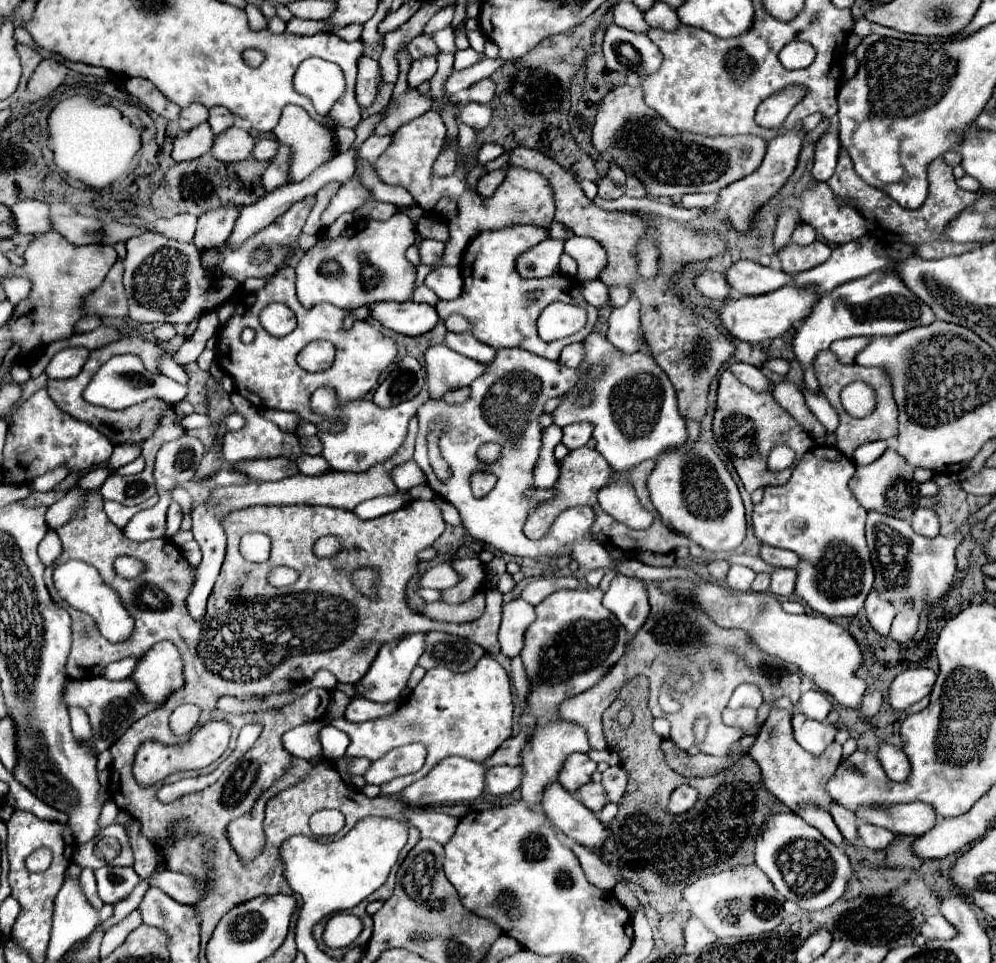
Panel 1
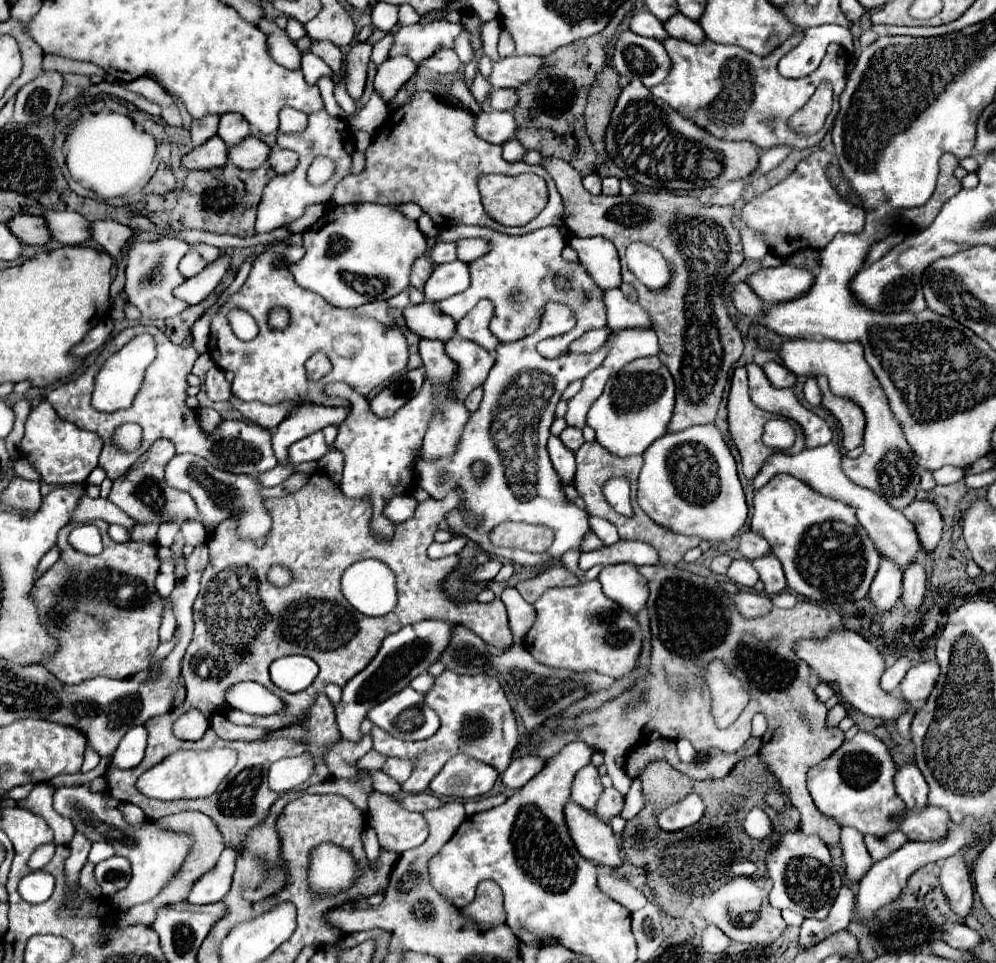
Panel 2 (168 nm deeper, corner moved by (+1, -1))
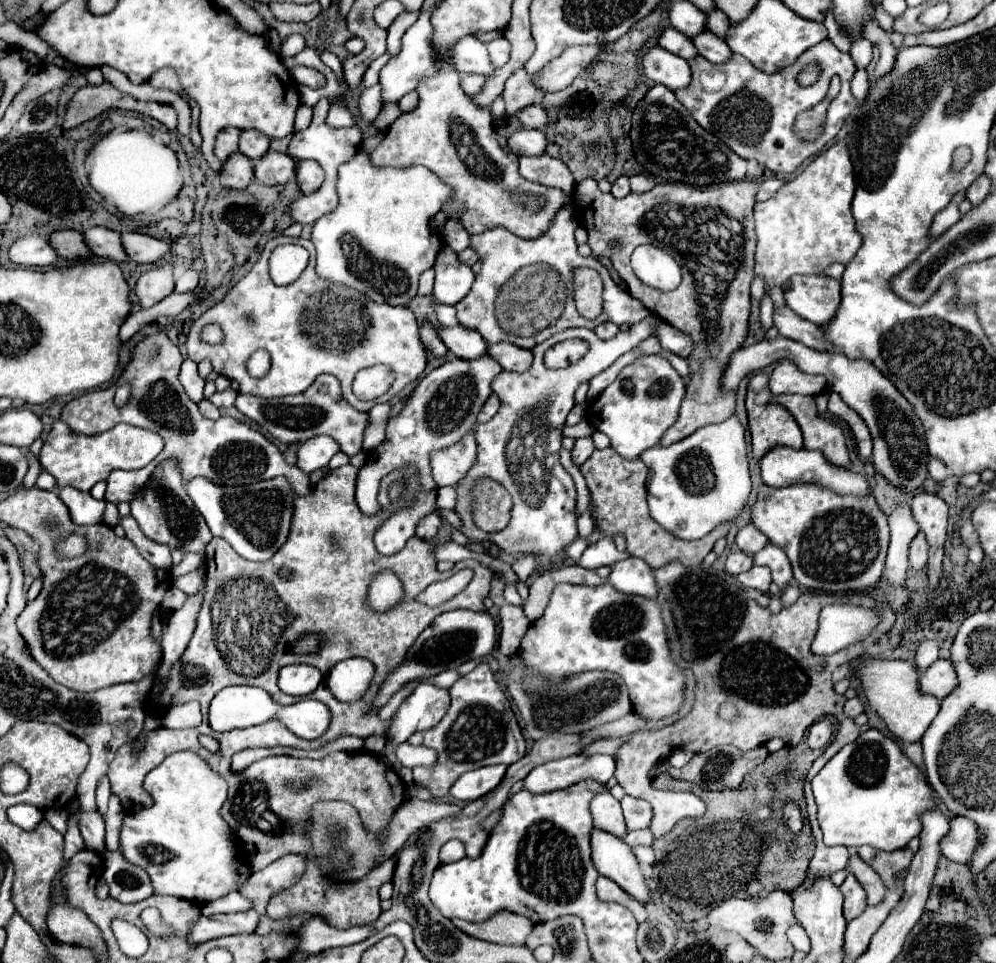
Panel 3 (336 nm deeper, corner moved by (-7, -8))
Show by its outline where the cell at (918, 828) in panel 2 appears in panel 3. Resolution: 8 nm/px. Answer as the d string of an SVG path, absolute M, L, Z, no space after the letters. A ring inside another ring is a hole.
M954 816L950 818L950 832L948 836L940 842L942 854L950 858L952 862L966 864L978 844L978 832L976 824L970 822L964 816Z

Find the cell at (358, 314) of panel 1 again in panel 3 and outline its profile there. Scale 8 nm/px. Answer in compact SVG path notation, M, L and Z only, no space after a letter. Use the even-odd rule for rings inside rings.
M458 218L447 220L442 235L447 245L457 253L466 249L470 244L470 235Z

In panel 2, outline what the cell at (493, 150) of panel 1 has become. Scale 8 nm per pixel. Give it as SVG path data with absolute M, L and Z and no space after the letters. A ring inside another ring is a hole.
M512 139L510 143L504 143L502 145L502 149L504 149L504 159L506 161L510 161L510 163L516 163L516 161L522 161L522 157L526 155L526 149L520 145L520 141L516 141L516 139Z

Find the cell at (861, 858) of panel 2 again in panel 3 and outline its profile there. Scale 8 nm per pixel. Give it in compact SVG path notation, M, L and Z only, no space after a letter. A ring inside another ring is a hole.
M856 852L850 854L848 870L860 880L862 888L866 890L866 894L868 894L868 904L876 904L876 902L880 902L880 898L884 896L884 890L886 890L886 888L884 888L882 878L878 876L878 872L872 870L872 868L868 868L868 866L856 856Z

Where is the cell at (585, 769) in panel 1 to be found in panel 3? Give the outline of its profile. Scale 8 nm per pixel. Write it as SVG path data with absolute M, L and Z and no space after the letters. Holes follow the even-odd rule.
M602 790L592 798L590 814L592 814L592 820L594 820L596 828L606 830L614 836L626 834L626 824L624 824L620 802L608 790Z

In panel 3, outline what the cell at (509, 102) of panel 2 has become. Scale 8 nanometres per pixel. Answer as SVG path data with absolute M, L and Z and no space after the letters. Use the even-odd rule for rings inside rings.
M526 106L526 110L518 112L518 120L526 128L544 128L546 124L546 112L542 106Z

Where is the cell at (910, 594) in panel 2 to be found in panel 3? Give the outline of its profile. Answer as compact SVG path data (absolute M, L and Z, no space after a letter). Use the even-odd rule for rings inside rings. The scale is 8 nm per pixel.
M918 534L910 544L910 568L912 570L924 570L928 560L928 544L922 534Z

